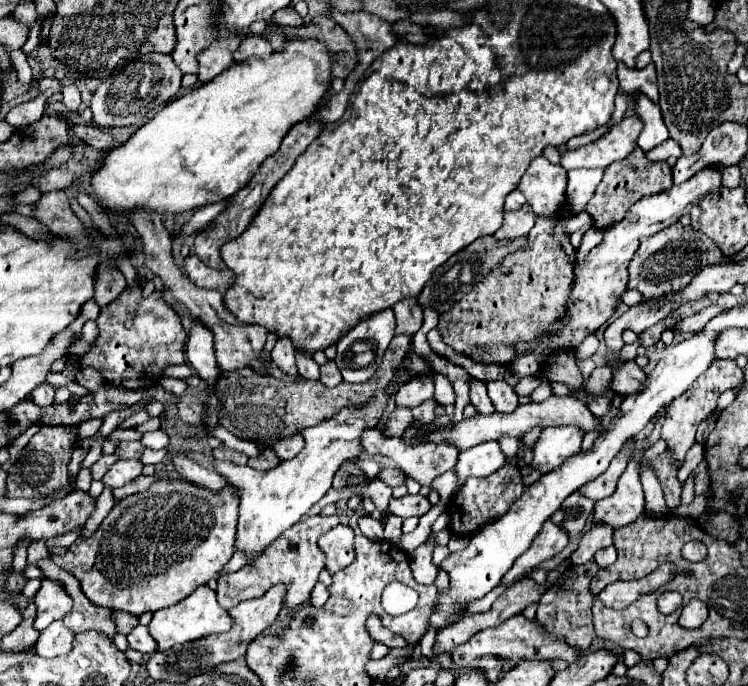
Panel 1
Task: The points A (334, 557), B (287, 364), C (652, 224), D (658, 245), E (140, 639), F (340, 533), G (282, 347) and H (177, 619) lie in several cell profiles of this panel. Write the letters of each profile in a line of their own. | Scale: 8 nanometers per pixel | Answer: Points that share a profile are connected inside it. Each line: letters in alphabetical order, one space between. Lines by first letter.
A F
B G
C
D
E
H

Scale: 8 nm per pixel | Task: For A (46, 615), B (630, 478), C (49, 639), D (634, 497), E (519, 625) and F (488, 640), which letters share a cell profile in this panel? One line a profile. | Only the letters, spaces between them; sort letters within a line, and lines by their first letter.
A
B D
C
E F

